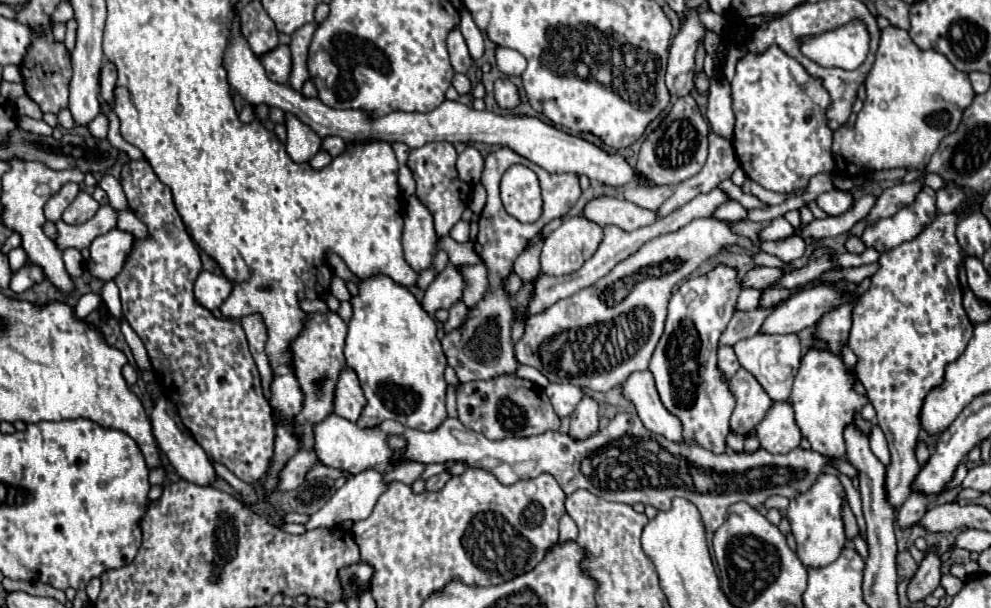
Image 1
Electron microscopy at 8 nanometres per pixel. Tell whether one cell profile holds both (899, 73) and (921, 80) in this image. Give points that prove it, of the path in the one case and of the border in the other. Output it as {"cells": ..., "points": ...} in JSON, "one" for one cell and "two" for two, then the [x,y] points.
{"cells":"one","points":[[909,79]]}

